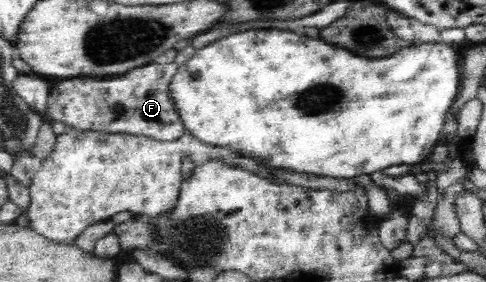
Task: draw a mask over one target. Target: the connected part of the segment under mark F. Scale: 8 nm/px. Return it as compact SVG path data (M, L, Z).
M175 61L165 64L152 62L108 77L61 78L50 92L46 119L62 121L66 126L82 131L130 132L158 140L178 139L186 131L169 94L178 66Z

